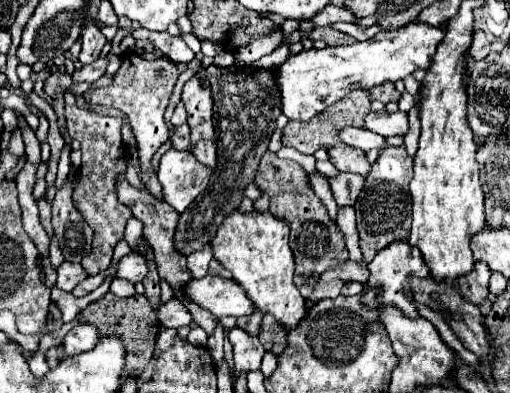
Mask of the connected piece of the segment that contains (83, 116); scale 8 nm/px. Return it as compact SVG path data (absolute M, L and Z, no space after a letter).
M66 106L66 122L68 122L70 138L82 144L82 166L80 166L80 180L74 190L74 206L94 230L92 252L82 260L84 270L90 276L94 276L108 270L112 260L112 250L116 242L122 240L128 218L132 218L130 208L118 200L114 190L116 174L126 172L126 156L124 156L124 144L120 136L122 120L114 116L100 116L80 106Z

